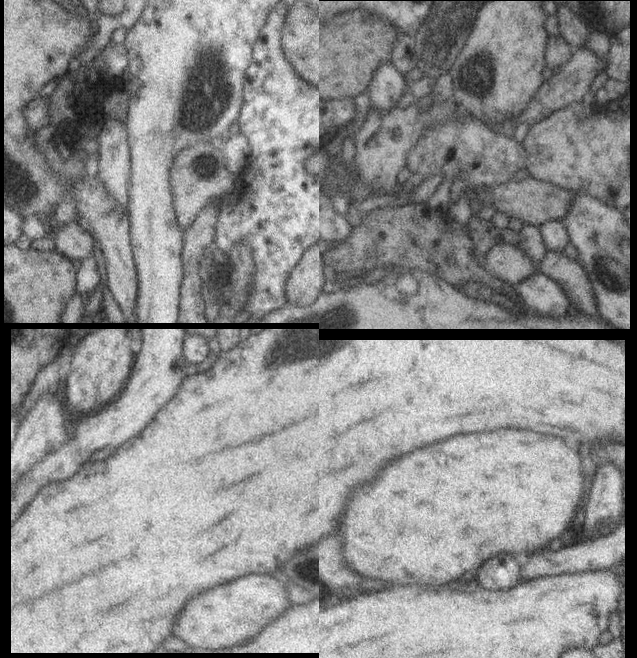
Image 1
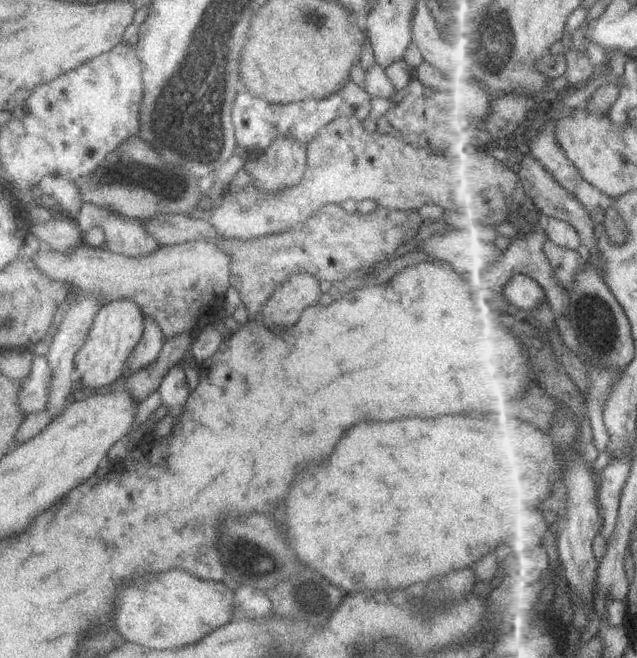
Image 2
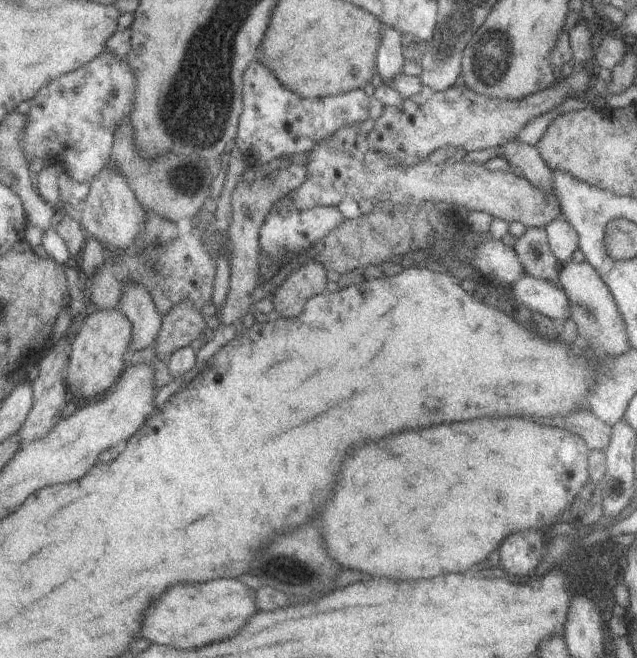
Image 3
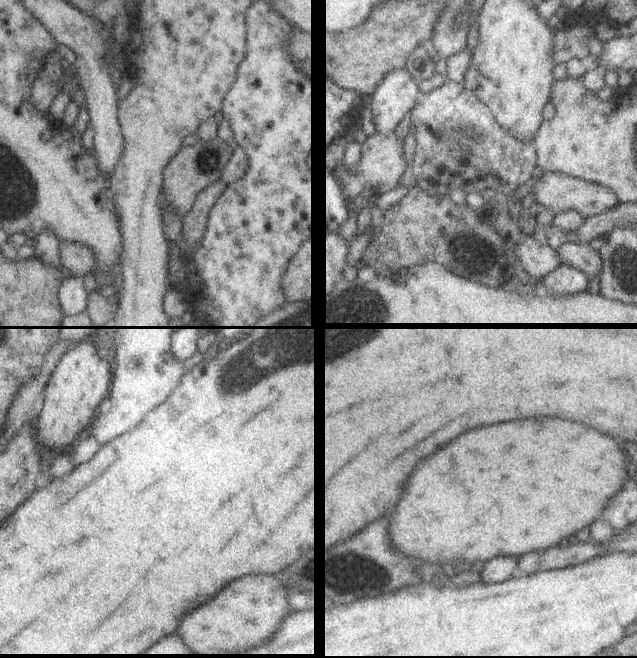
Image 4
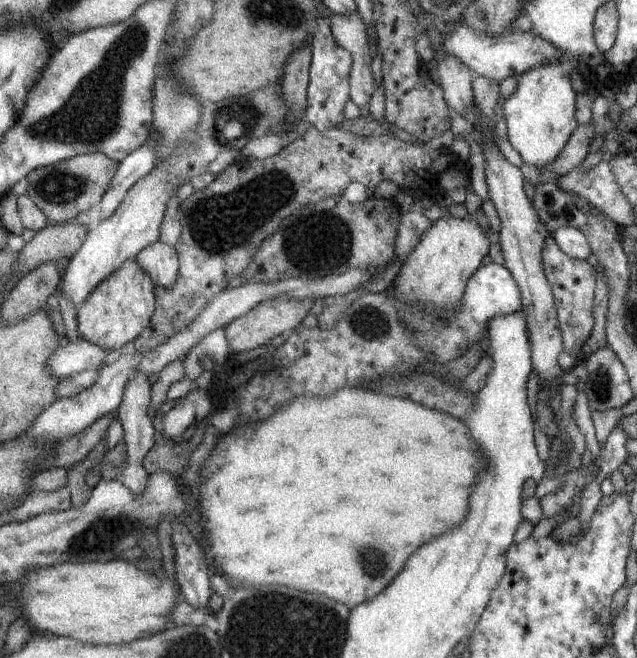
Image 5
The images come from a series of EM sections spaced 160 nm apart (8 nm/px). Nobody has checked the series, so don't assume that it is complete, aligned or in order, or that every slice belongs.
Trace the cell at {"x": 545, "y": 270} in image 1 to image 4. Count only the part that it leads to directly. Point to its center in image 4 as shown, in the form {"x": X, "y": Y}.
{"x": 578, "y": 255}

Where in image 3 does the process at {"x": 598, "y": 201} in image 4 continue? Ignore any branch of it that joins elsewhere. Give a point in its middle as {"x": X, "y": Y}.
{"x": 342, "y": 167}

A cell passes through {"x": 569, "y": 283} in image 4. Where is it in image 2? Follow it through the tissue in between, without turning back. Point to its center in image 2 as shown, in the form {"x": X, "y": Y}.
{"x": 522, "y": 291}

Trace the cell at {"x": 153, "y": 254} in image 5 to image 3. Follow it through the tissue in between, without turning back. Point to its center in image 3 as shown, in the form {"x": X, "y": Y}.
{"x": 110, "y": 211}

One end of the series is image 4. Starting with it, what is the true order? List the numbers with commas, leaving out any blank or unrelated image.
4, 1, 3, 2, 5

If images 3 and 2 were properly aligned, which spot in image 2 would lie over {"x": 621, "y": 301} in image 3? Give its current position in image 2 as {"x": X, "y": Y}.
{"x": 621, "y": 296}

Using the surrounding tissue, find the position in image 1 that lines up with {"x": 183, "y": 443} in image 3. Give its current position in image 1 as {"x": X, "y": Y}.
{"x": 193, "y": 437}

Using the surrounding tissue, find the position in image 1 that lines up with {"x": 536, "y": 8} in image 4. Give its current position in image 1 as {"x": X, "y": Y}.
{"x": 522, "y": 16}

